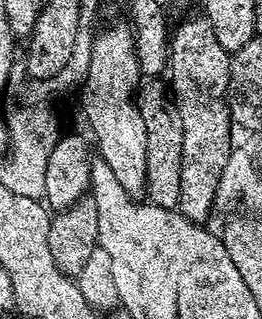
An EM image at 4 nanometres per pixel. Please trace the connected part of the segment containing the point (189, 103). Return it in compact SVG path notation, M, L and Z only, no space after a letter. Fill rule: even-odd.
M204 17L186 19L178 28L173 28L168 39L168 91L172 96L178 116L180 129L183 130L184 145L182 149L182 164L180 165L180 197L177 210L188 221L199 225L205 224L210 210L215 210L218 198L220 177L224 173L224 165L232 157L230 151L230 105L228 92L230 90L230 60L231 52L225 51L220 41L216 41L216 33L212 33L212 25Z

